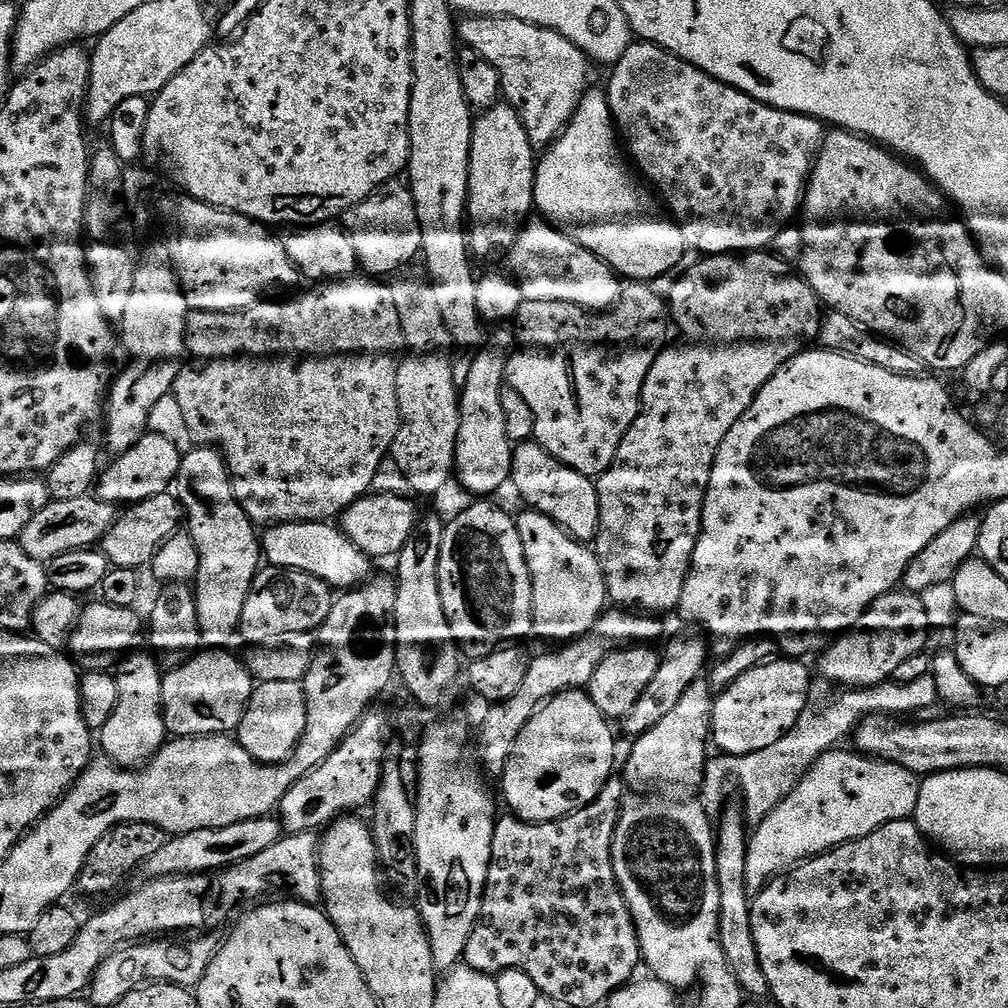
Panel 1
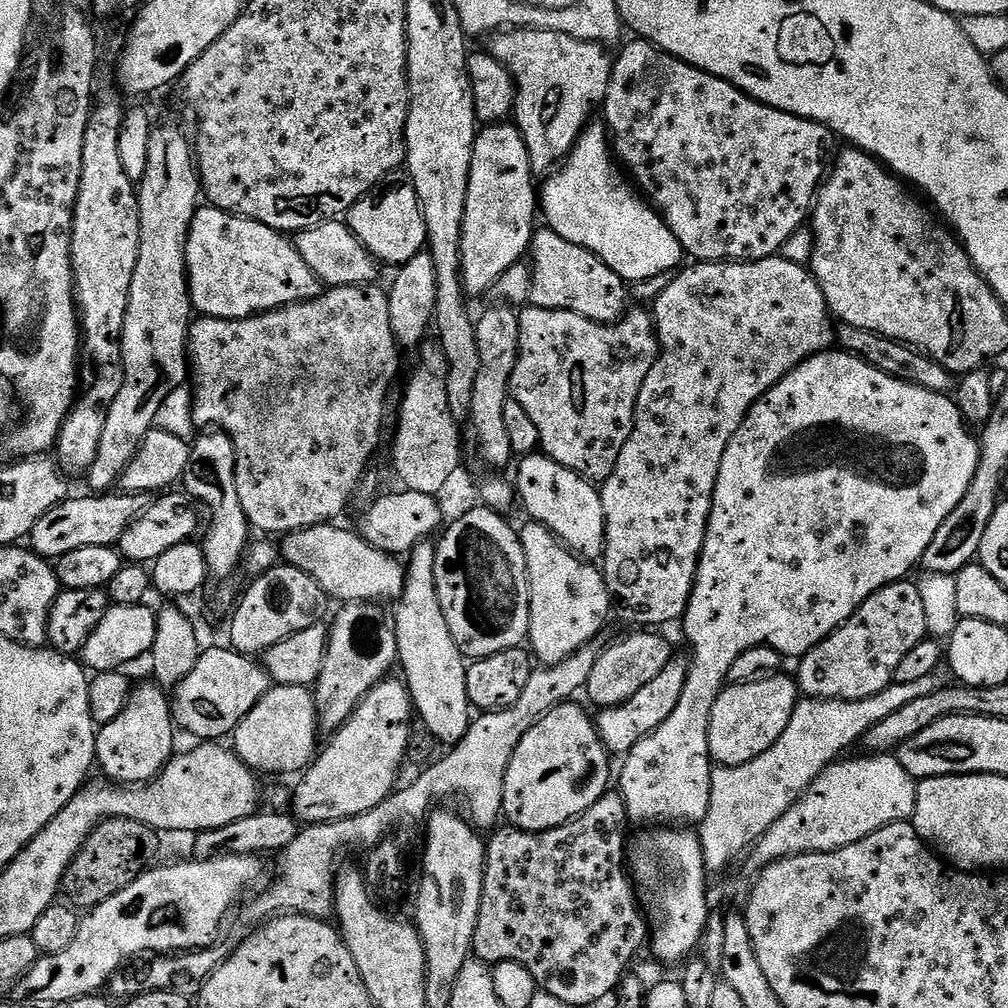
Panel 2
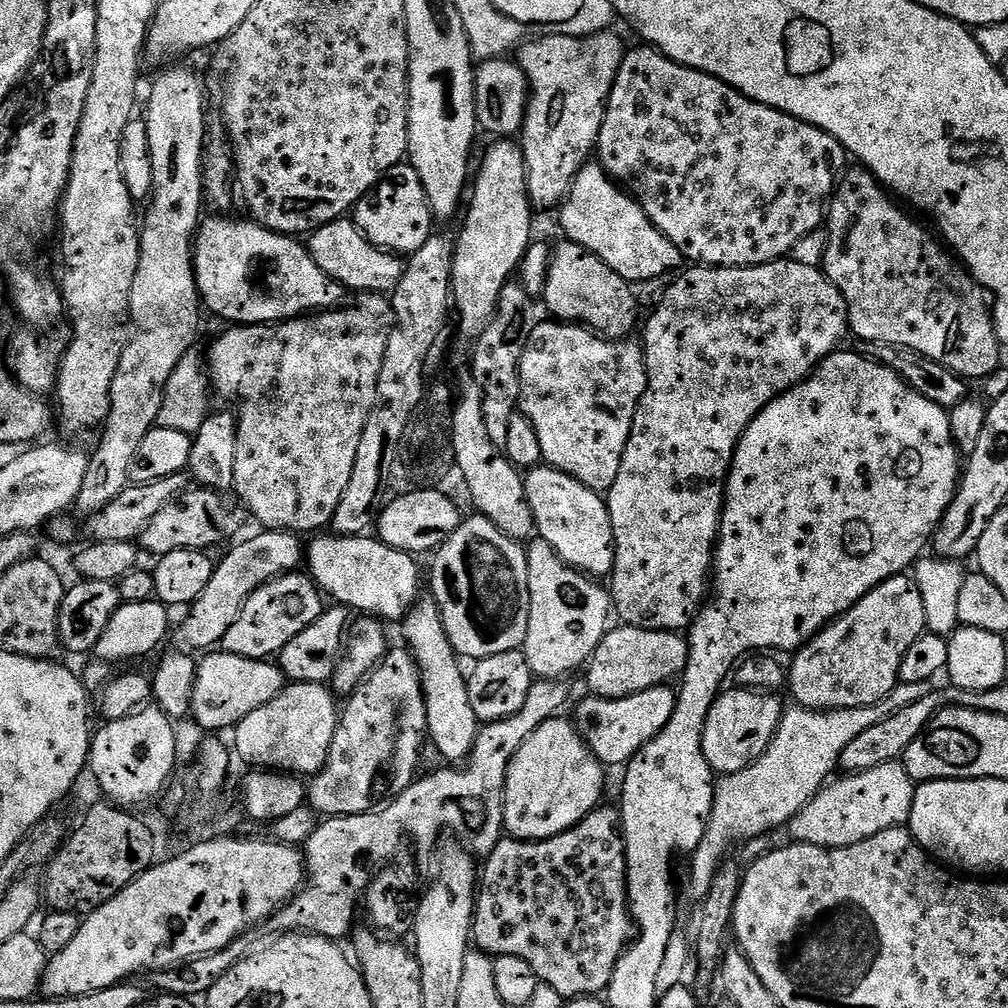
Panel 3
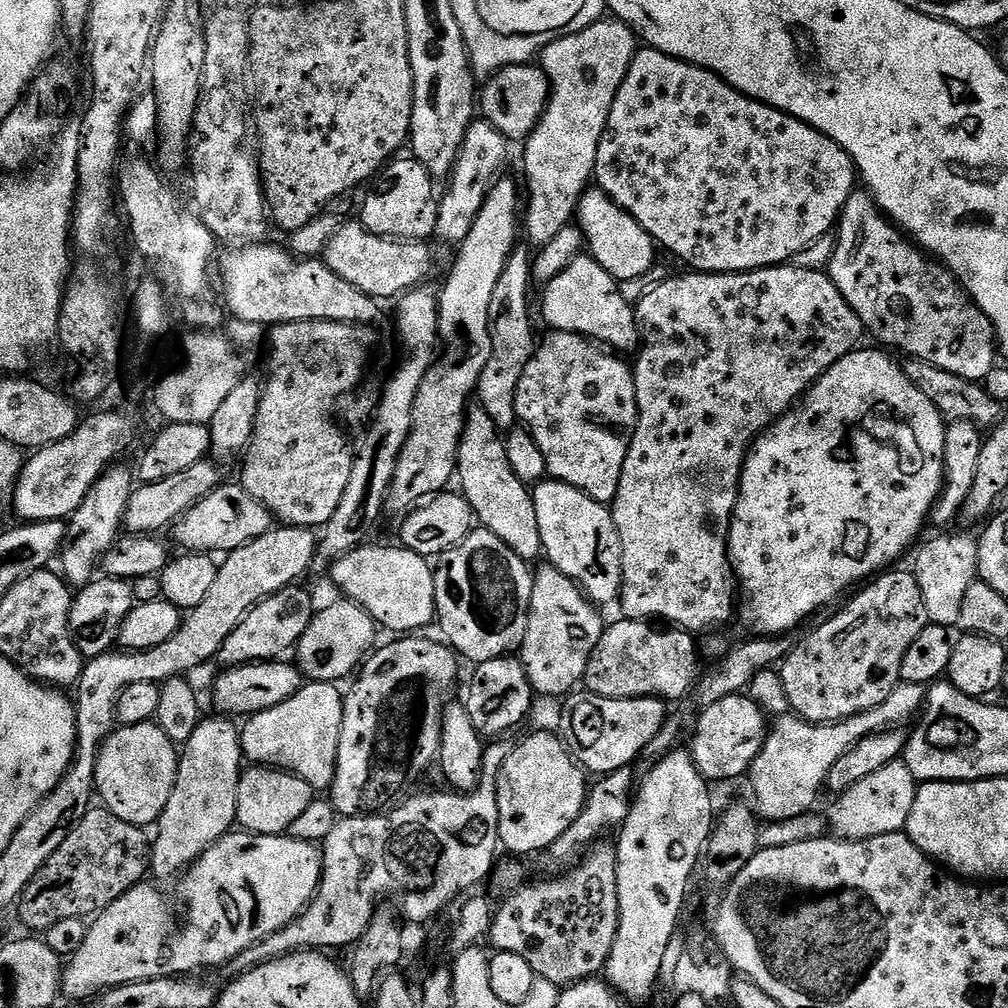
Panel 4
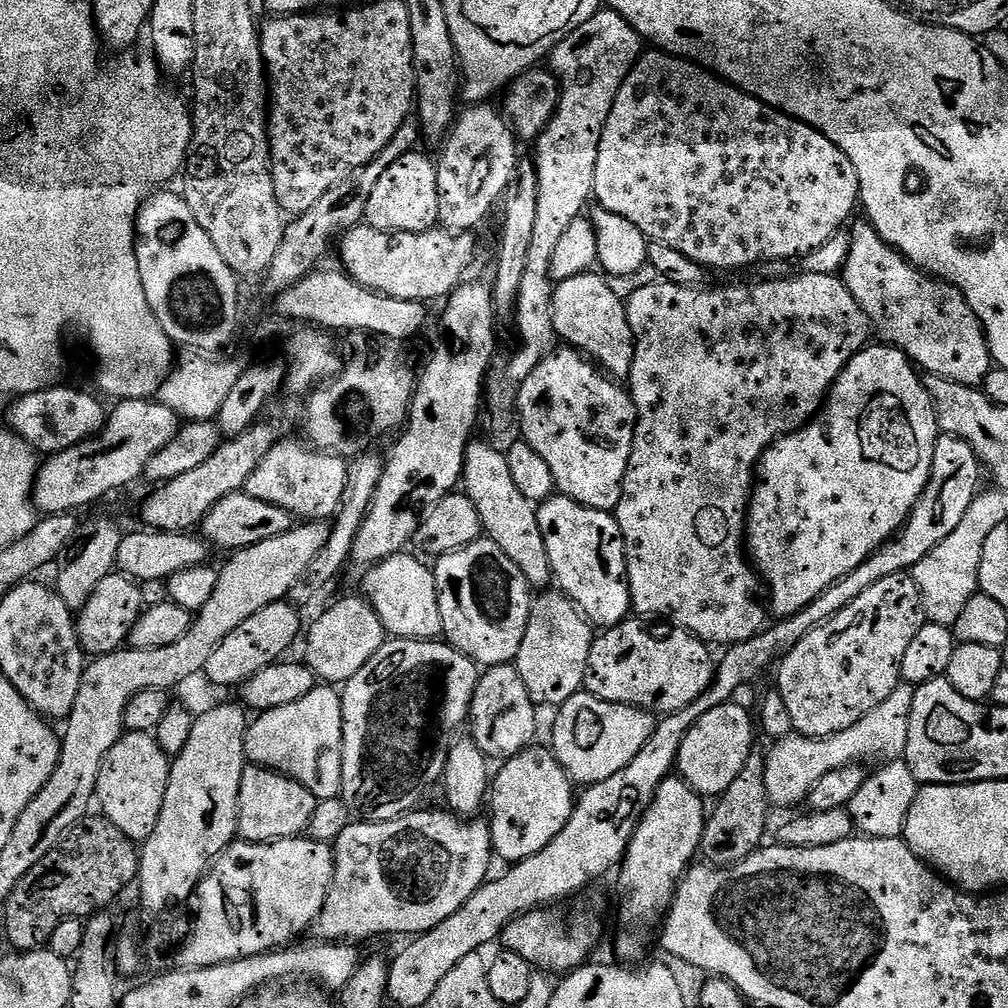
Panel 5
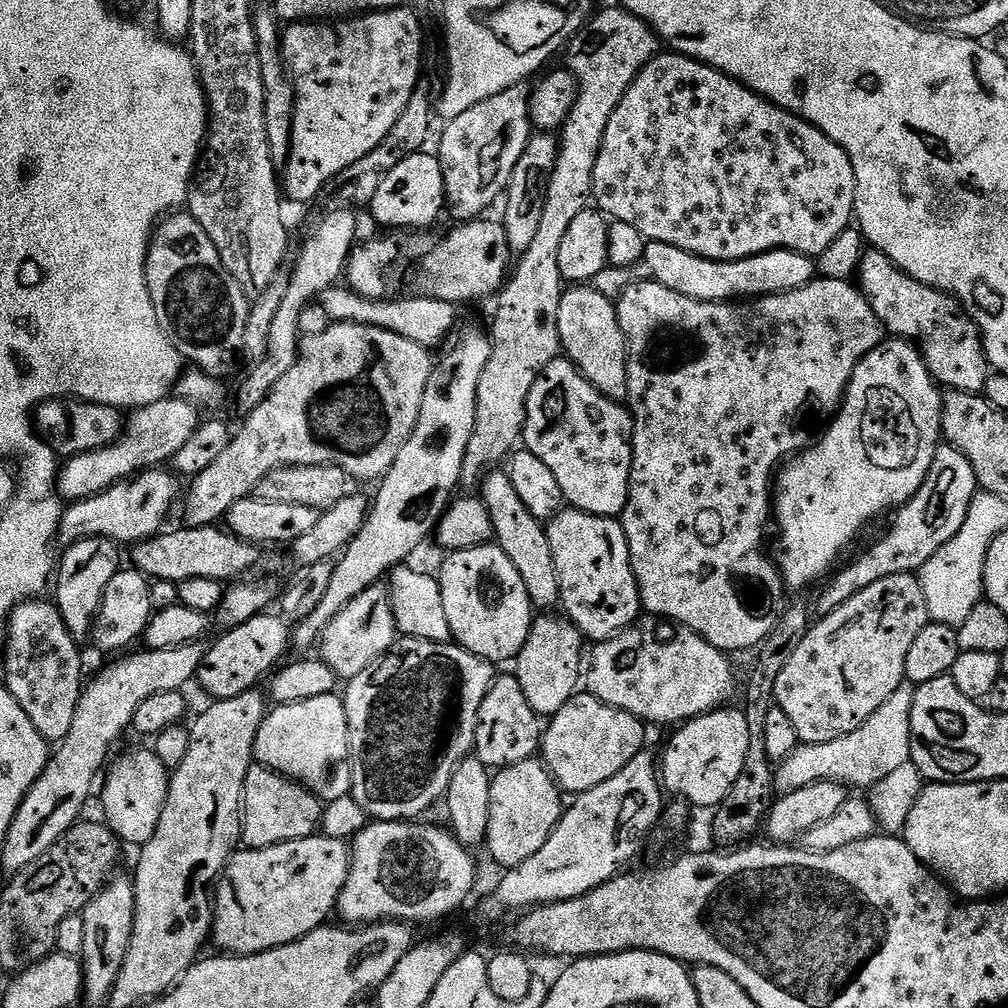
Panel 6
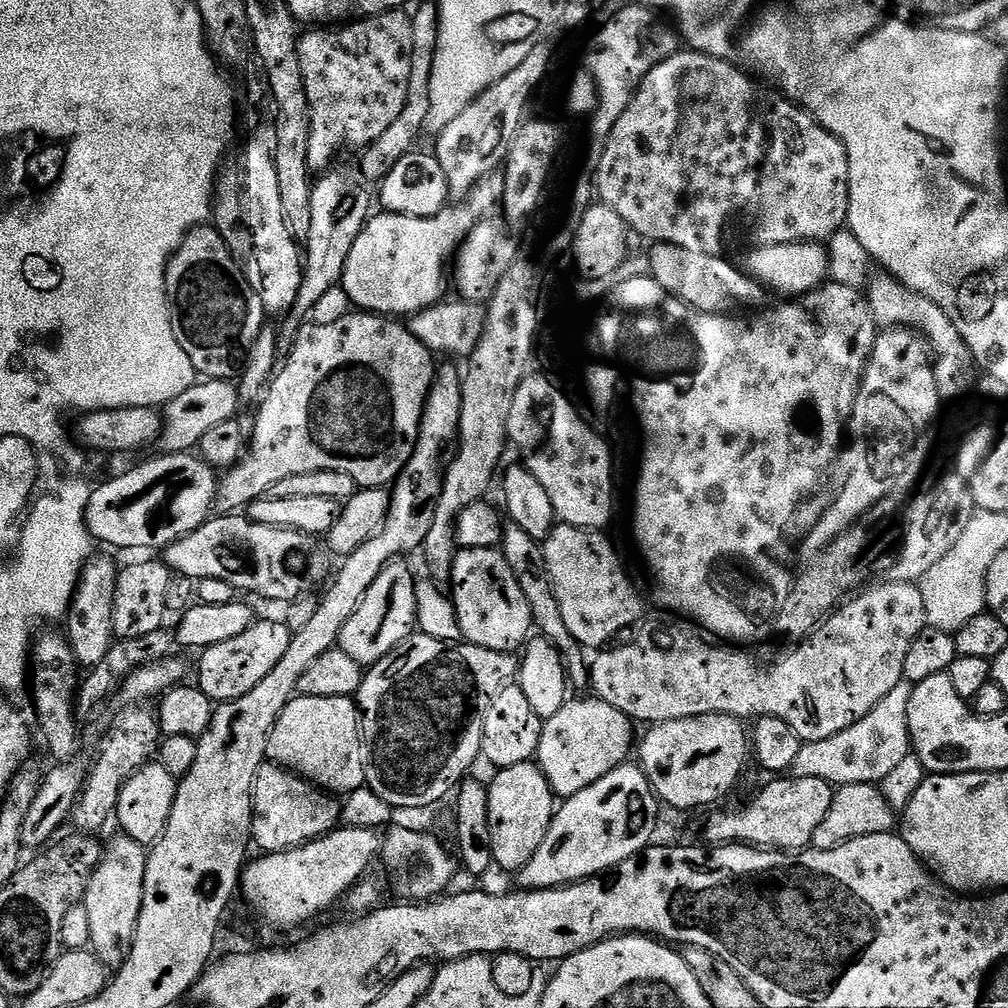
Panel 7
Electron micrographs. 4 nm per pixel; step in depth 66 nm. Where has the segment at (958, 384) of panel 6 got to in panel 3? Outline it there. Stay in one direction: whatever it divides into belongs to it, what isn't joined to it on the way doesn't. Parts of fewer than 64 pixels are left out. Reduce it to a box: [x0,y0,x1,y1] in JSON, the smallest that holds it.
[822,166,1002,382]

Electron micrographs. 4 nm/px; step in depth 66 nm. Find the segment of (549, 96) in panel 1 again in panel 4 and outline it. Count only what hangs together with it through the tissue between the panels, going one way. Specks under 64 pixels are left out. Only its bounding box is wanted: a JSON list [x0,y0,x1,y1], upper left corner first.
[522,18,638,246]

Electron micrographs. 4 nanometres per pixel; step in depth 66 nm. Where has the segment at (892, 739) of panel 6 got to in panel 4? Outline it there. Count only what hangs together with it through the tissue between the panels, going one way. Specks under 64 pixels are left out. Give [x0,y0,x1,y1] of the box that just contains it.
[750,682,925,822]

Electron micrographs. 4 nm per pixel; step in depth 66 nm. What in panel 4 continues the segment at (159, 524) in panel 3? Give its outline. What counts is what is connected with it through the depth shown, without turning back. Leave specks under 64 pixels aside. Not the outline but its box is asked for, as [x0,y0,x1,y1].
[170,483,274,554]

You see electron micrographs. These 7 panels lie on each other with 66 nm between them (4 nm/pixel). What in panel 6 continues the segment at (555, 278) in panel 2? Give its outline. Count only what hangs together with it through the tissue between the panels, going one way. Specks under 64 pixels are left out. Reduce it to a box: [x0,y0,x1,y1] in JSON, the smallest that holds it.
[558,286,628,402]

